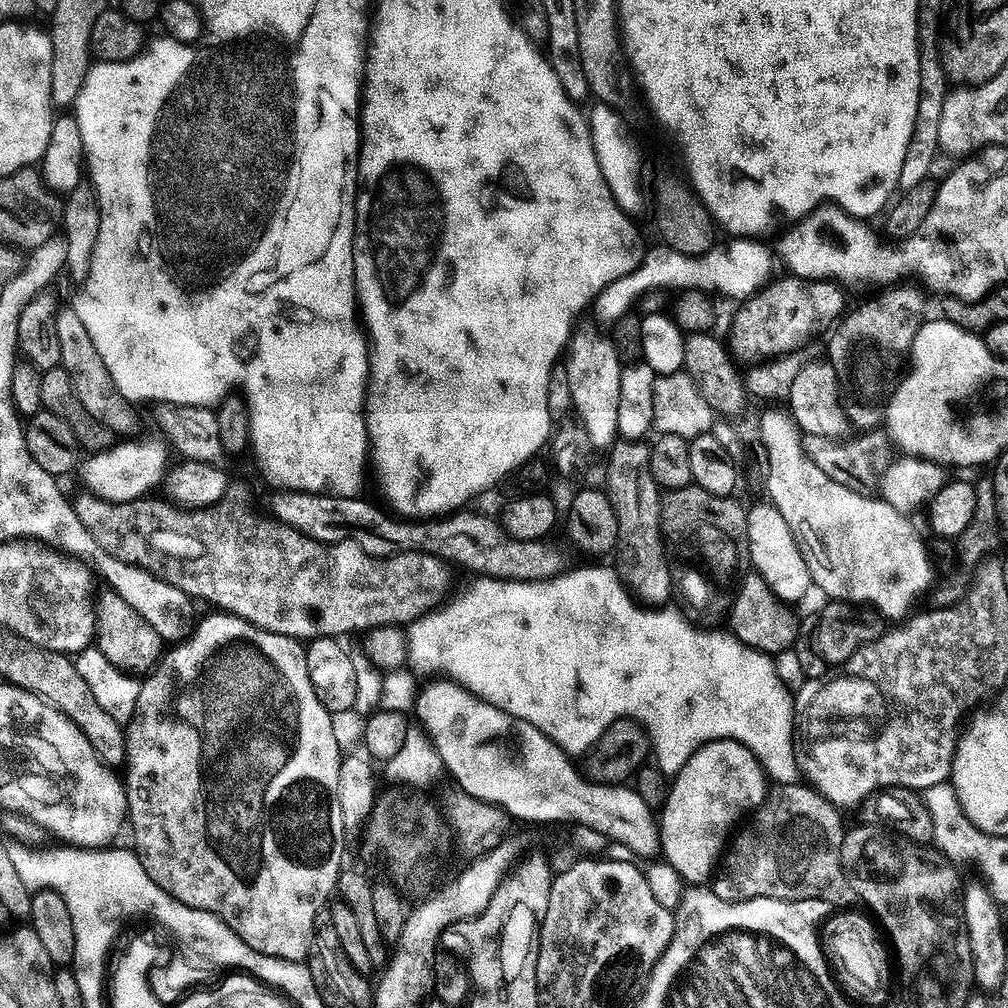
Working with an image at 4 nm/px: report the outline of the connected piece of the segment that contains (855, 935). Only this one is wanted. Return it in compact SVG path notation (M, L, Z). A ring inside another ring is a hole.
M852 908L838 910L823 921L819 931L820 946L835 977L843 984L843 991L855 1001L880 1006L890 992L890 950L877 923L867 913L854 911Z

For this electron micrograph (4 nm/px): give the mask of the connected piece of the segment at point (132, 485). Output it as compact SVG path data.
M128 438L123 442L113 443L105 452L89 455L79 465L78 473L84 479L89 493L97 496L99 500L110 502L130 502L147 497L152 487L159 485L166 475L169 467L169 449L163 439L140 440L141 438Z

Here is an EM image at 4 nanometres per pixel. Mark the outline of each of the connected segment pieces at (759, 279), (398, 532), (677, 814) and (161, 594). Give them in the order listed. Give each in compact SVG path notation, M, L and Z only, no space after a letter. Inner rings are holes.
M732 238L727 242L729 244L717 243L716 247L701 256L682 254L665 244L658 244L654 249L651 247L645 253L640 266L630 274L615 279L610 286L599 292L594 301L594 308L597 308L602 319L615 322L633 309L632 304L642 294L660 288L674 290L673 292L709 292L717 296L731 296L737 302L743 302L773 279L774 252L764 245L767 243L756 238Z
M280 490L275 493L272 504L276 507L275 515L284 523L292 525L300 532L307 533L315 540L352 540L366 554L371 556L397 556L403 552L421 552L437 556L439 560L449 565L461 564L472 572L480 572L481 577L493 580L548 580L551 576L558 576L565 571L564 556L558 549L553 548L547 539L543 540L515 540L504 533L504 527L499 519L483 516L480 512L472 510L457 510L447 516L439 518L397 518L389 514L379 503L371 504L365 498L354 496L325 496L322 492L290 492Z
M737 740L706 742L671 777L668 797L658 816L663 860L678 870L685 885L707 885L717 871L730 833L759 808L765 795L764 768L746 746Z
M102 547L91 555L90 562L93 562L99 576L107 582L106 586L138 612L165 643L177 644L190 637L196 625L196 617L194 618L196 604L193 597L178 590L173 584L149 574L148 571L114 558Z

